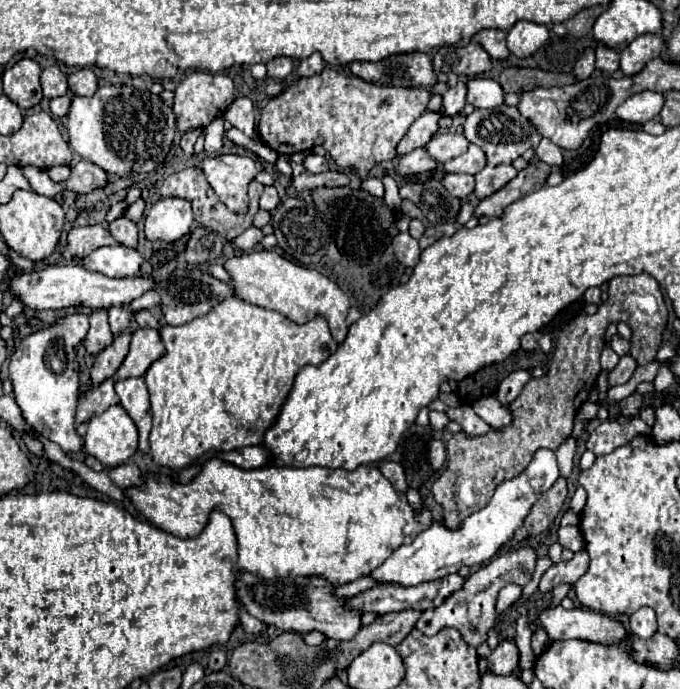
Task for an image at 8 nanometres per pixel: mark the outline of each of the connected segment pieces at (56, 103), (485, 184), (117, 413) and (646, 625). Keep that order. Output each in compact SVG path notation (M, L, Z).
M65 94L65 96L59 96L59 98L51 98L51 102L49 102L49 106L51 106L51 114L53 114L53 118L63 118L63 116L67 116L67 112L69 112L69 106L71 106L71 98Z
M499 164L499 166L485 166L477 176L475 176L475 196L479 200L491 196L493 192L497 192L499 188L503 188L509 180L513 180L517 176L517 170L513 166L507 164Z
M111 406L89 420L85 452L95 456L103 466L115 468L125 464L137 452L137 426L123 406Z
M639 608L635 614L629 618L629 630L639 636L639 638L651 638L657 632L657 620L655 620L655 610L653 608Z

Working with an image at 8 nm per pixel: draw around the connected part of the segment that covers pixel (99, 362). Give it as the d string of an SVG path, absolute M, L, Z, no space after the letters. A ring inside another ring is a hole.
M123 332L119 334L111 346L107 346L93 362L91 366L91 382L93 386L101 384L103 380L107 378L113 378L117 368L121 366L123 358L127 356L127 350L129 350L129 340L131 340L131 334L129 332Z

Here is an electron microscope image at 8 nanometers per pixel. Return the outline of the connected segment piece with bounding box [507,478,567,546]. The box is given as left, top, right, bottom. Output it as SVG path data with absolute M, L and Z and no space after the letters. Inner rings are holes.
M559 478L551 490L545 492L545 496L541 496L535 506L531 508L529 516L525 518L523 526L515 532L513 540L507 542L511 546L519 544L521 540L525 540L527 536L533 536L533 534L541 534L549 528L549 524L555 520L555 516L559 514L563 502L567 498L567 482L565 478Z

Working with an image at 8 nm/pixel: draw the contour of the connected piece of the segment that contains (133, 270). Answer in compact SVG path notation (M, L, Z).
M103 246L91 252L87 258L83 258L83 266L87 270L105 274L109 278L127 278L135 276L141 268L141 254L135 248L127 246Z

